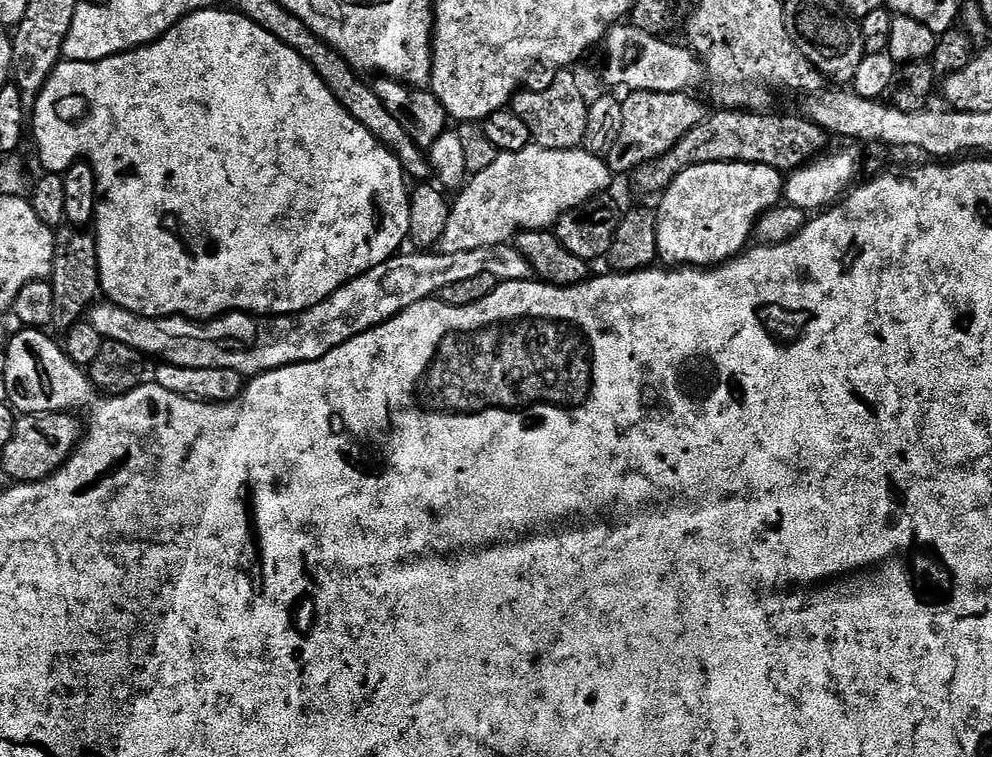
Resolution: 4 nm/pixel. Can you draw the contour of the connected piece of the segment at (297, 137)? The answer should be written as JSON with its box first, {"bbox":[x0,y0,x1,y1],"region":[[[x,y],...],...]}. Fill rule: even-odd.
{"bbox":[30,6,410,322],"region":[[[213,6],[191,12],[152,43],[105,60],[64,60],[49,73],[30,108],[36,156],[45,173],[67,173],[77,162],[91,164],[98,193],[94,235],[99,291],[108,295],[105,297],[111,303],[139,316],[182,316],[185,320],[197,322],[230,312],[288,316],[322,302],[346,282],[386,262],[397,255],[405,247],[404,240],[406,244],[409,239],[410,188],[404,185],[406,175],[400,161],[386,150],[375,134],[365,131],[363,125],[347,112],[300,53],[283,44],[250,17],[235,10],[227,11]]]}

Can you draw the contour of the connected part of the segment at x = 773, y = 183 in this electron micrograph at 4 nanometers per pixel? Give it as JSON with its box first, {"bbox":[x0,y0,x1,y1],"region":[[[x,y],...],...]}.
{"bbox":[654,164,784,270],"region":[[[699,164],[682,170],[671,186],[664,189],[659,197],[660,205],[654,208],[657,257],[668,266],[707,270],[739,256],[749,243],[757,218],[766,209],[781,203],[784,181],[778,170],[757,164]]]}

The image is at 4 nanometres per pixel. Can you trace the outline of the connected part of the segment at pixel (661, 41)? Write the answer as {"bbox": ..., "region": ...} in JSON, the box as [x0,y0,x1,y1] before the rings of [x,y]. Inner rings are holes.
{"bbox":[602,22,705,93],"region":[[[624,22],[619,26],[609,28],[607,36],[603,37],[602,44],[604,44],[604,80],[616,88],[624,88],[623,90],[628,92],[691,93],[696,90],[692,88],[698,87],[702,82],[705,83],[704,66],[691,47],[685,46],[683,43],[681,43],[682,45],[671,44],[668,38],[646,34],[642,30],[632,27],[631,23]]]}

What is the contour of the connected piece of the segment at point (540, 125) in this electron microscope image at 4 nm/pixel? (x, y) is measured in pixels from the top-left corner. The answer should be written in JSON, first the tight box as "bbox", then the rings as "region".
{"bbox":[510,70,589,150],"region":[[[560,70],[555,75],[545,88],[540,88],[537,92],[517,91],[510,101],[510,110],[518,114],[518,118],[522,118],[532,135],[532,144],[535,147],[550,150],[581,147],[587,130],[589,101],[584,101],[572,70]]]}

